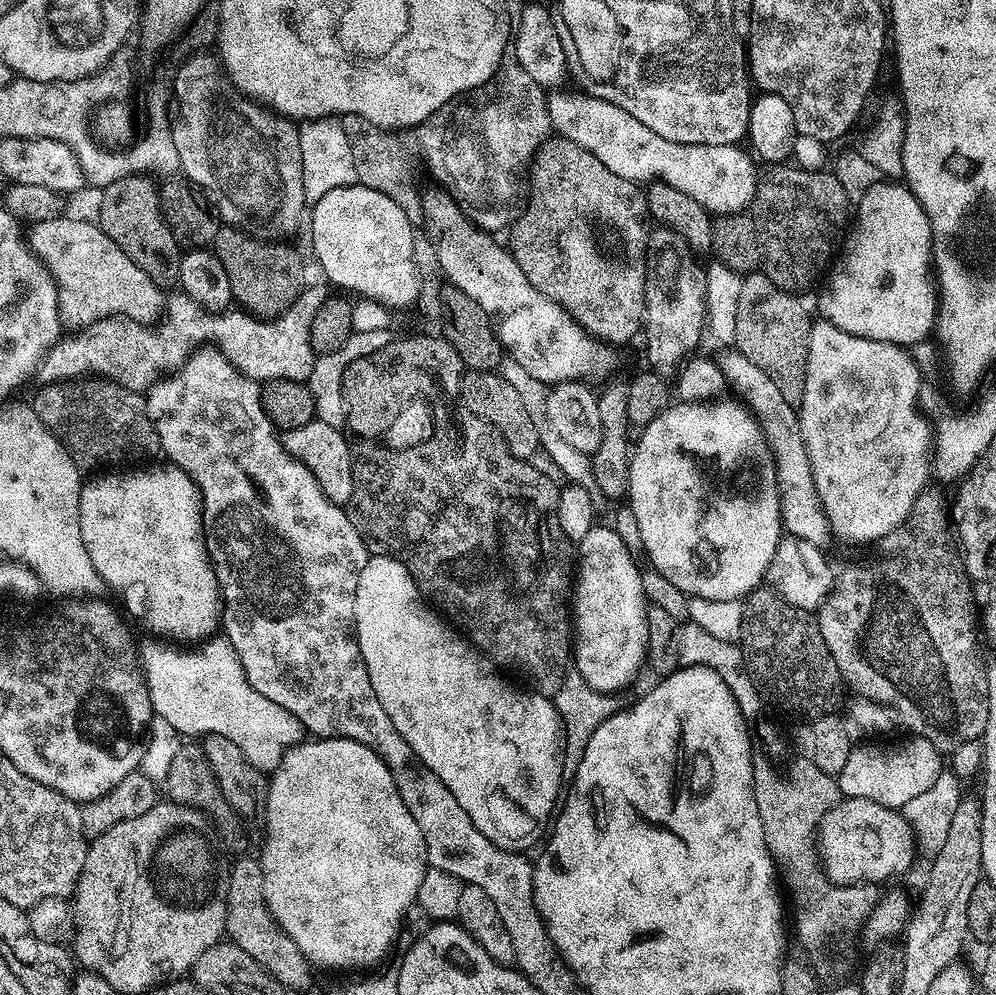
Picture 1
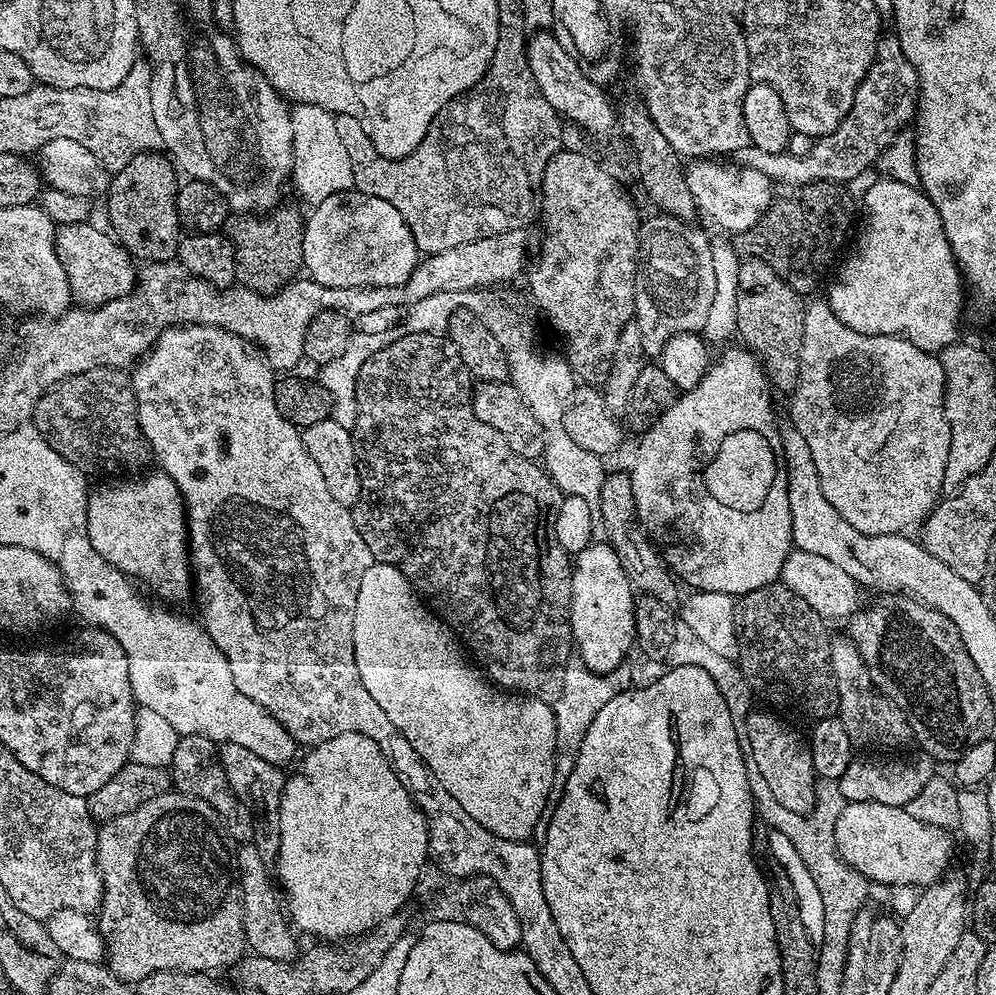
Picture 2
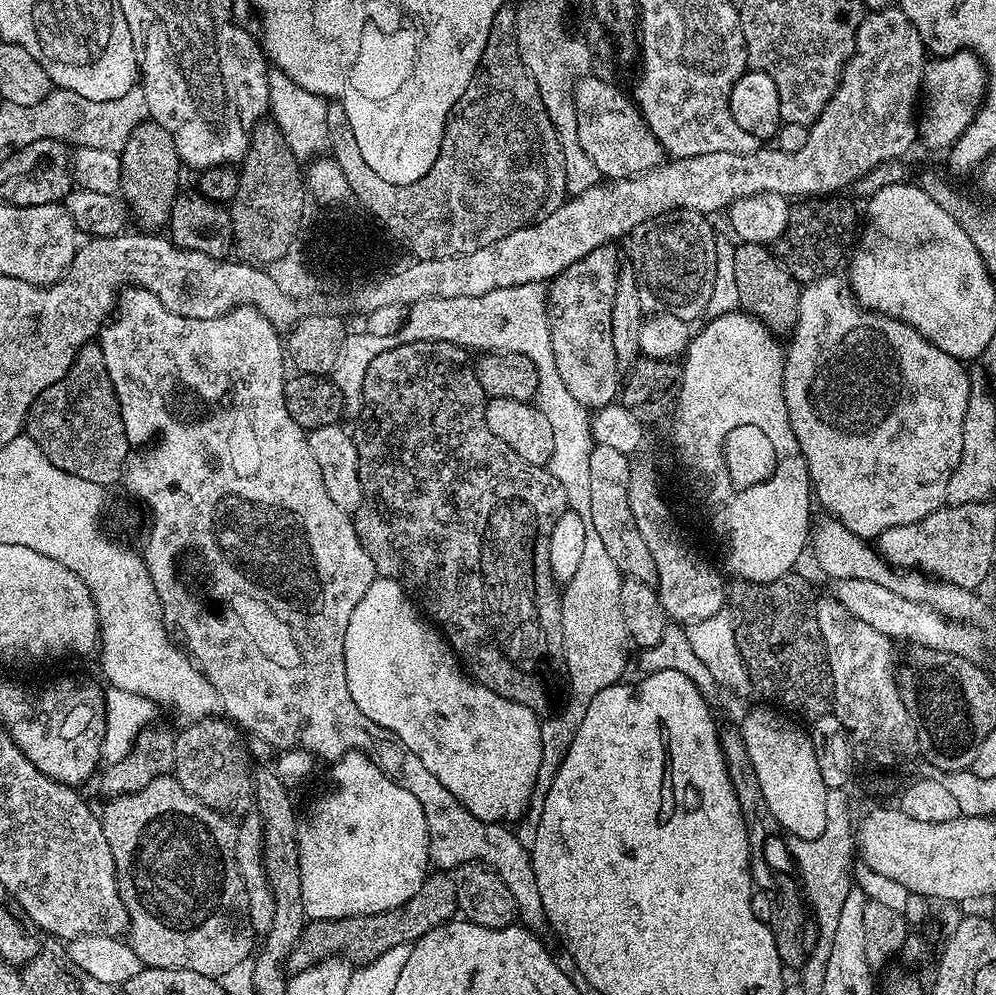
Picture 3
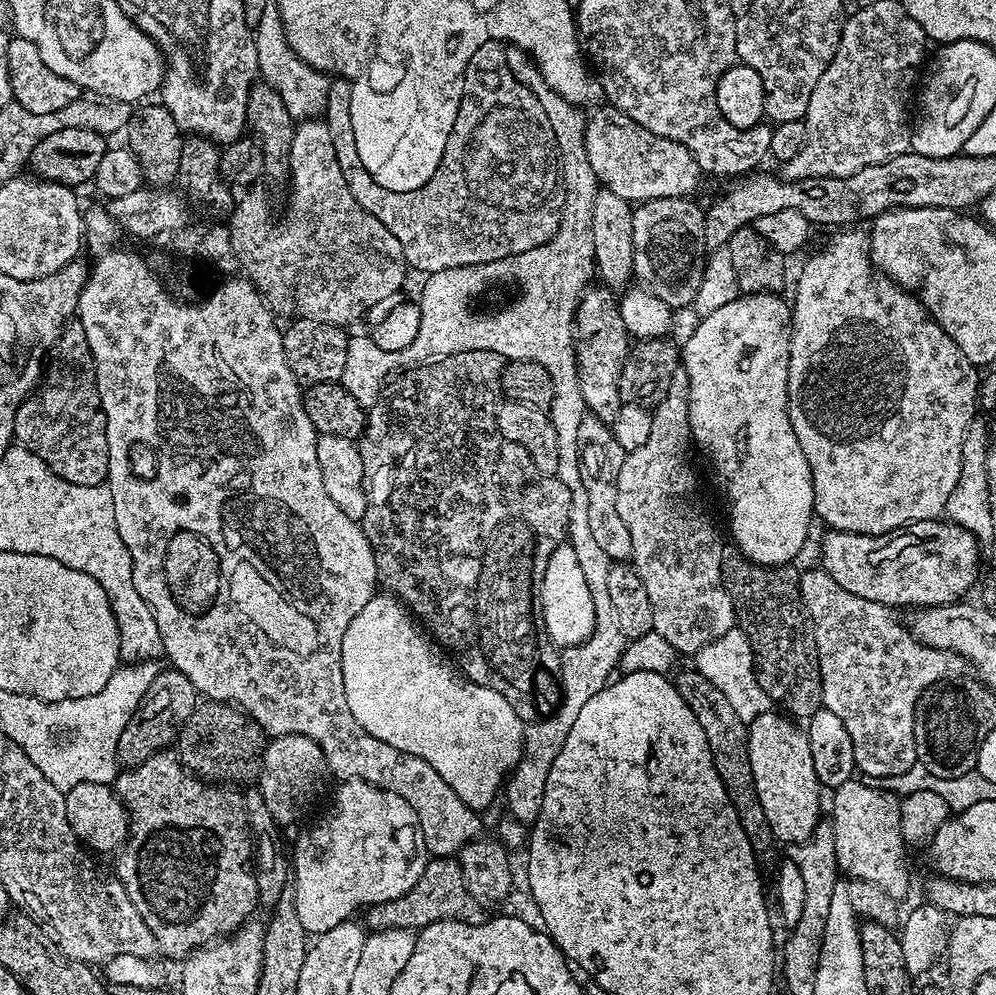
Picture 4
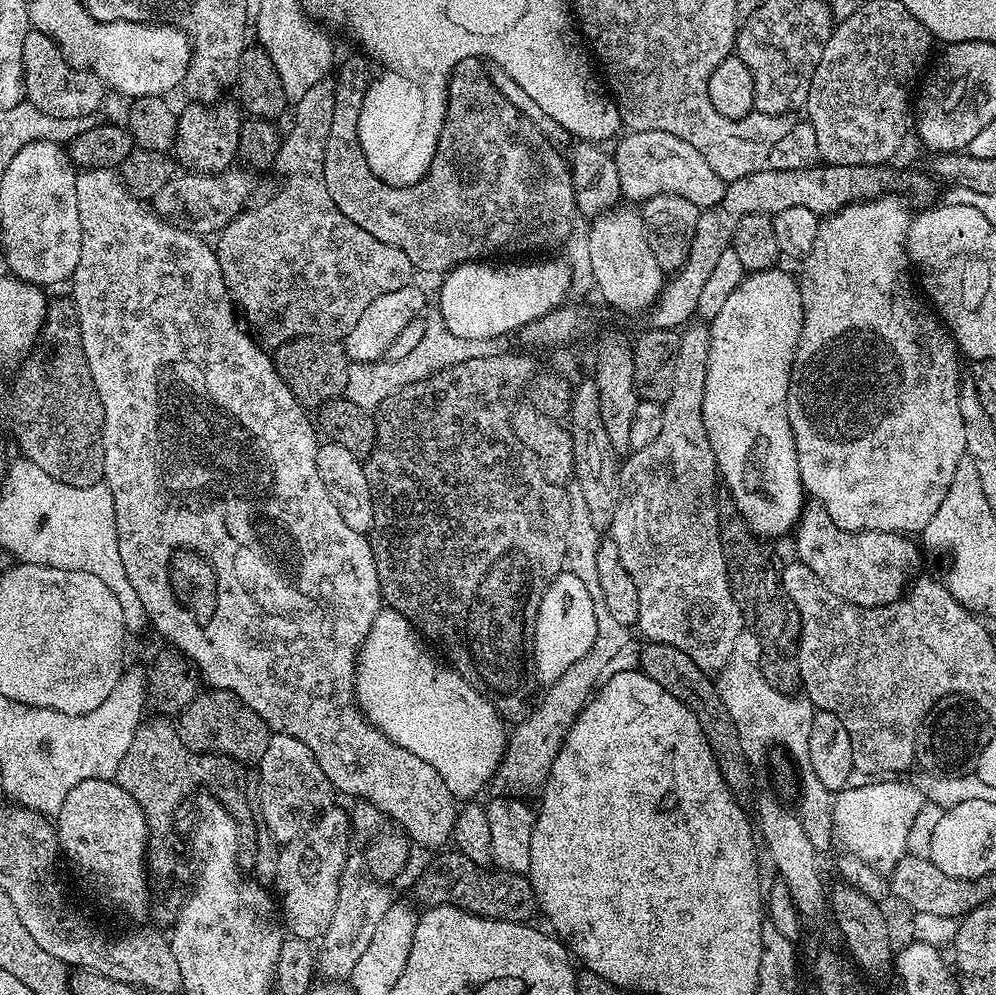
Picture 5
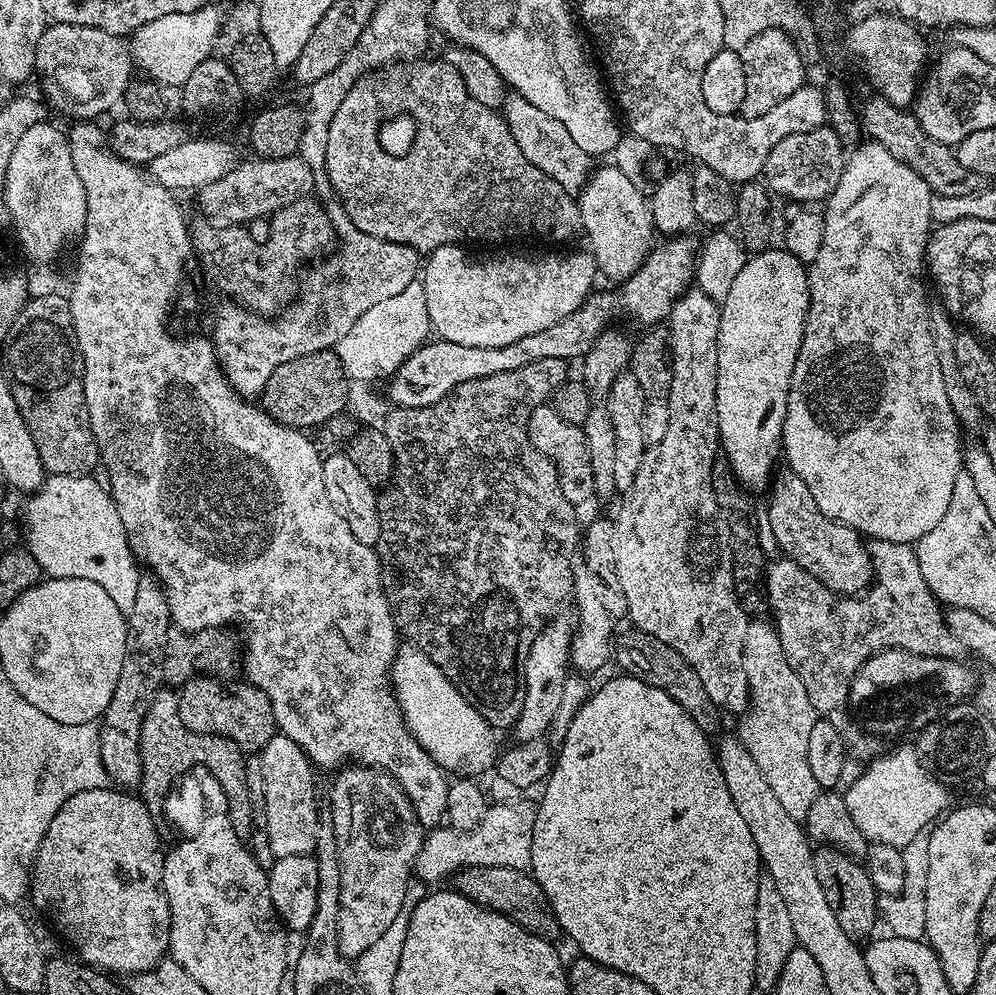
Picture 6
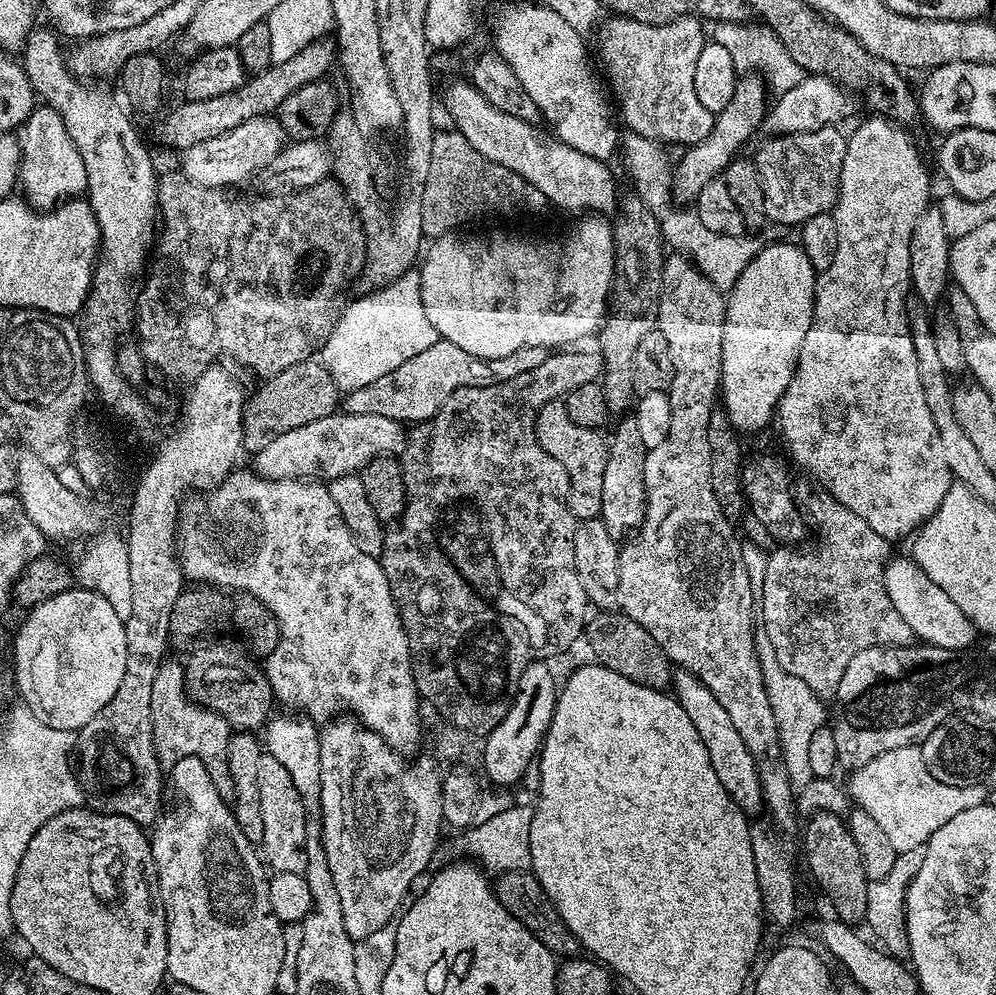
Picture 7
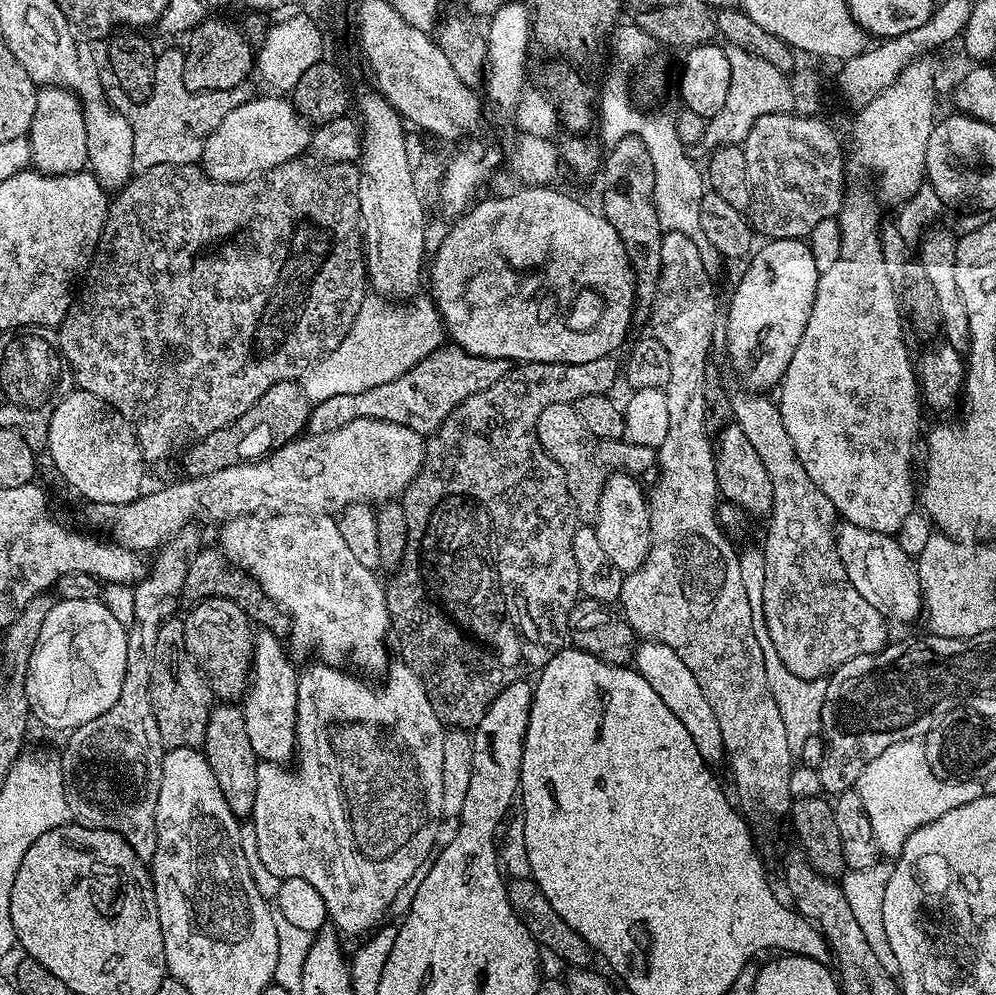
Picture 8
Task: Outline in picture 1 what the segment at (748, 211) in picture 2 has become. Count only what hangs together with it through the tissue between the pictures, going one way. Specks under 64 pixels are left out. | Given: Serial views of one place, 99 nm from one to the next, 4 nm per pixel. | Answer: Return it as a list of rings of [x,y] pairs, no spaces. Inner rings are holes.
[[[564,90],[553,91],[547,97],[551,127],[570,142],[578,142],[578,146],[590,150],[590,154],[594,154],[606,170],[614,170],[618,178],[674,186],[674,190],[690,194],[690,198],[694,198],[694,202],[698,202],[709,214],[736,214],[751,204],[758,171],[752,165],[753,157],[747,151],[744,153],[743,147],[735,144],[706,146],[670,142],[670,138],[654,134],[650,126],[638,122],[638,118],[622,110],[622,106],[589,96],[583,90],[560,91]]]

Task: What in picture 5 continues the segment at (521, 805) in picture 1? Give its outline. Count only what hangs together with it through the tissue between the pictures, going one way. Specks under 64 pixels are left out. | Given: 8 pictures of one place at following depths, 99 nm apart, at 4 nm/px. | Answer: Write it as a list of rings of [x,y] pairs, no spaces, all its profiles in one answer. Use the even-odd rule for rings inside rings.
[[[381,607],[364,639],[363,647],[360,648],[356,668],[356,700],[369,724],[373,724],[395,744],[402,746],[402,750],[410,750],[410,754],[422,758],[422,762],[430,762],[430,766],[438,770],[442,782],[446,782],[453,796],[476,798],[483,788],[487,789],[491,785],[492,777],[496,775],[504,757],[505,721],[479,690],[464,681],[425,643],[421,633],[412,627],[406,617],[393,608]]]

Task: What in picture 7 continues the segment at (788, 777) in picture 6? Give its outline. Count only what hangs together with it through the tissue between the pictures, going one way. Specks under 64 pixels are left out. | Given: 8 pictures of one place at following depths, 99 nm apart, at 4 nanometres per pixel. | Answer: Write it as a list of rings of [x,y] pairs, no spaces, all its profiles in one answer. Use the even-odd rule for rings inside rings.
[[[756,648],[756,653],[762,666],[766,698],[770,698],[770,710],[774,710],[774,722],[780,739],[779,759],[784,762],[793,789],[805,788],[814,778],[810,770],[810,742],[814,738],[814,730],[825,727],[825,701],[816,696],[814,690],[802,682],[802,678],[794,678],[794,674],[786,674],[786,670],[782,670],[774,648]]]

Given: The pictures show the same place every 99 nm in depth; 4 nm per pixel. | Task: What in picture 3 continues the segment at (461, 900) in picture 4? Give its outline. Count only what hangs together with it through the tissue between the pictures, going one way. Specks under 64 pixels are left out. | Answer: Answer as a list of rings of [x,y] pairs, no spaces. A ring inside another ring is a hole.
[[[433,871],[422,882],[418,894],[394,910],[378,914],[358,914],[337,920],[308,920],[302,930],[302,938],[290,954],[286,965],[289,973],[295,974],[314,966],[332,956],[341,957],[353,965],[368,964],[378,954],[386,954],[393,946],[413,945],[430,930],[440,924],[447,924],[457,915],[456,881],[447,871]]]

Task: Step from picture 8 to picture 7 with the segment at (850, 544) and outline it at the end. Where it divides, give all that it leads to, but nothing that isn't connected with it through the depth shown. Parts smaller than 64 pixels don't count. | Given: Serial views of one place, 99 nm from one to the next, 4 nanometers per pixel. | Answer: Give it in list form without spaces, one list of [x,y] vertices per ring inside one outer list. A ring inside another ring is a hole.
[[[893,555],[883,565],[882,579],[884,592],[890,598],[894,610],[902,614],[902,622],[910,626],[913,637],[917,641],[946,650],[973,647],[977,643],[978,630],[972,625],[970,618],[966,618],[962,610],[958,610],[958,606],[951,601],[950,594],[946,594],[946,590],[938,586],[938,582],[930,582],[928,575],[916,565],[915,560],[904,556]]]

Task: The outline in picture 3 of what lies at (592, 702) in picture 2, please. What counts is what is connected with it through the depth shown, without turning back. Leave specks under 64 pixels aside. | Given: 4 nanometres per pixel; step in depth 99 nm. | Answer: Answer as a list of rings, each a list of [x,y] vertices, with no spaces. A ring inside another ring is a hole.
[[[589,530],[582,549],[582,562],[578,562],[576,576],[565,583],[560,595],[560,617],[562,618],[562,638],[564,667],[568,677],[568,695],[563,708],[555,716],[547,717],[540,725],[542,738],[542,764],[538,766],[538,778],[528,802],[528,811],[520,817],[514,831],[518,842],[529,850],[538,839],[538,822],[542,822],[542,810],[546,807],[546,794],[550,794],[550,782],[558,774],[558,766],[582,726],[582,718],[594,698],[606,686],[621,683],[624,667],[628,664],[628,650],[632,648],[625,623],[622,622],[621,582],[623,575],[614,566],[606,545],[597,532]]]

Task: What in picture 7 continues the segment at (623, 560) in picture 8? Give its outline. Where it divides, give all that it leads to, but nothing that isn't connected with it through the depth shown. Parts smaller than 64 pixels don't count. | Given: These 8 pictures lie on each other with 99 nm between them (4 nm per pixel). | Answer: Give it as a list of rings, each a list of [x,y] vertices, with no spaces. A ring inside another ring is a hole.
[[[634,418],[624,420],[616,428],[608,444],[606,470],[602,474],[602,494],[600,495],[600,515],[606,530],[617,542],[631,537],[644,520],[644,505],[648,499],[644,489],[644,467],[648,457],[648,447],[638,435],[638,422]]]

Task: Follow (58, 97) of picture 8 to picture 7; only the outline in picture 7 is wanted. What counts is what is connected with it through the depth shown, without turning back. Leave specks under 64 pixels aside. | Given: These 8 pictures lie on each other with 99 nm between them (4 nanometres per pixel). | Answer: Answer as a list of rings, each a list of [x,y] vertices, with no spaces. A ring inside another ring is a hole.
[[[47,106],[33,107],[22,125],[23,132],[24,136],[19,137],[21,153],[18,177],[19,187],[24,187],[23,199],[37,210],[47,210],[63,204],[65,200],[83,197],[88,190],[86,165],[60,115]]]

